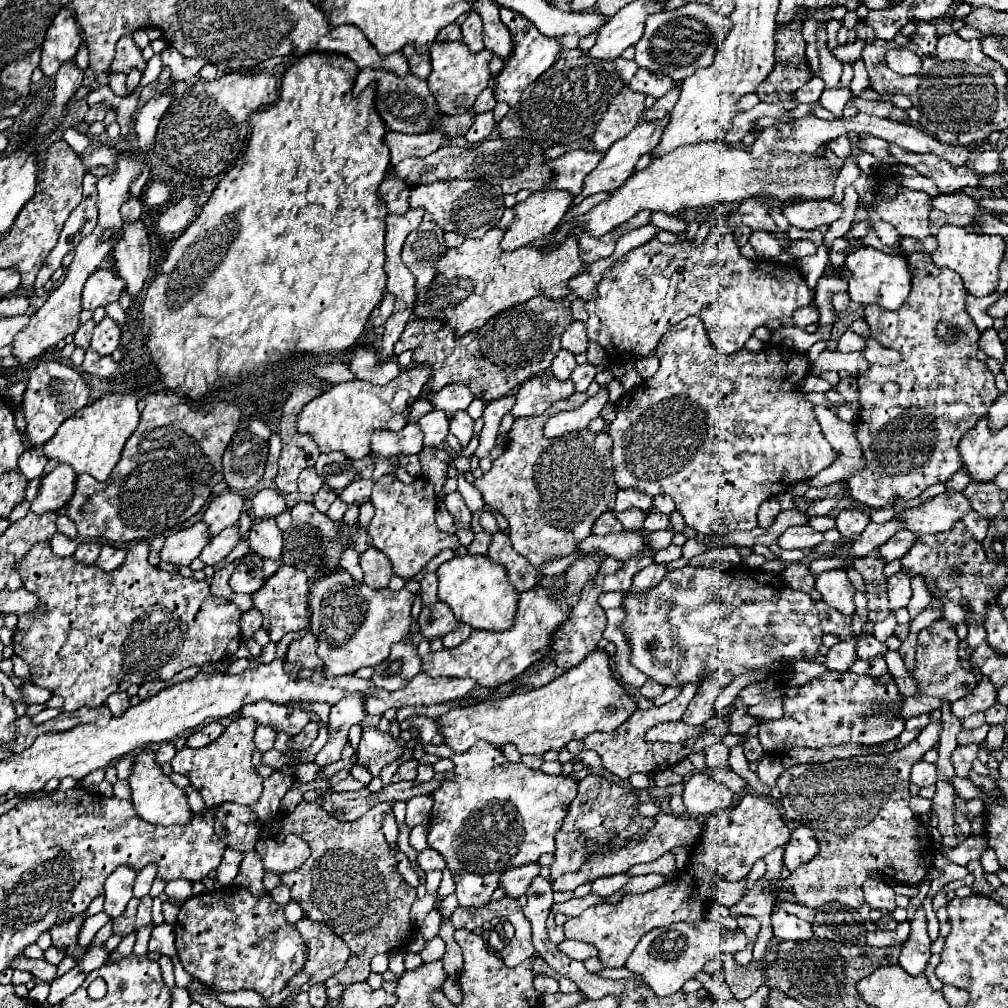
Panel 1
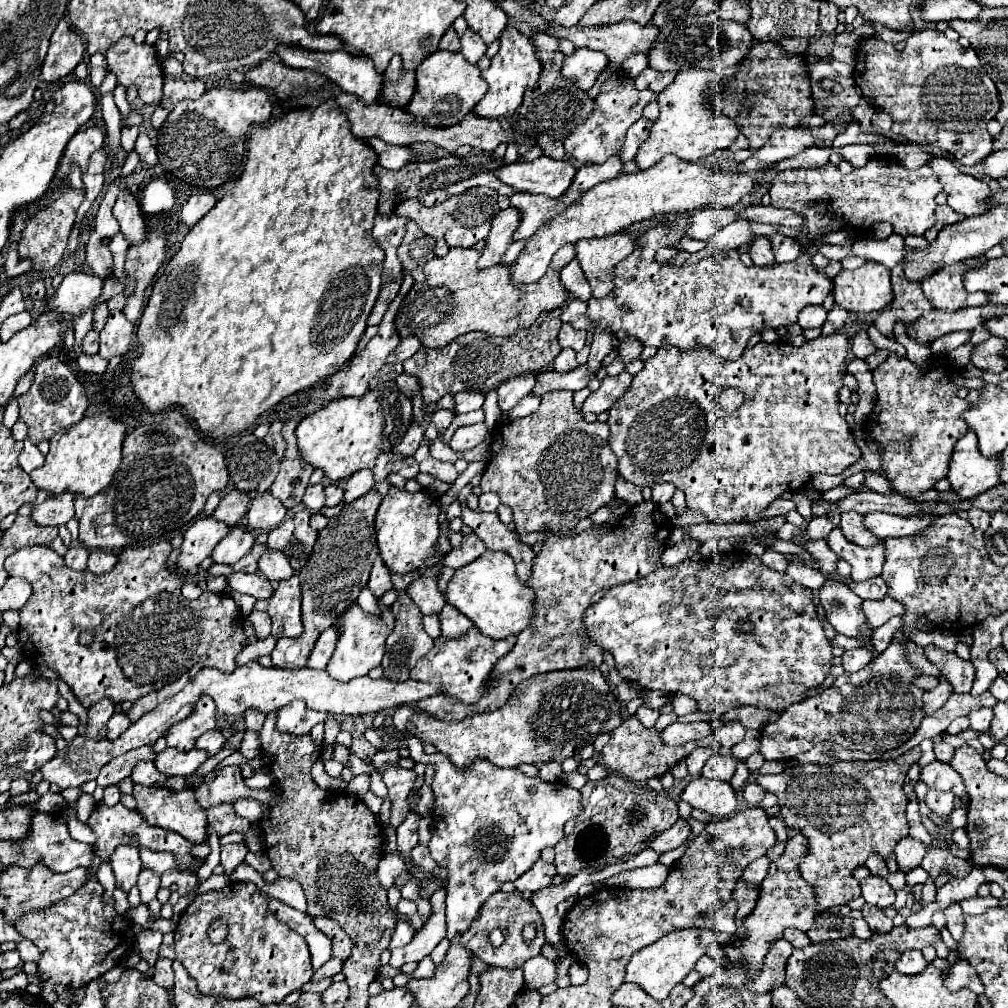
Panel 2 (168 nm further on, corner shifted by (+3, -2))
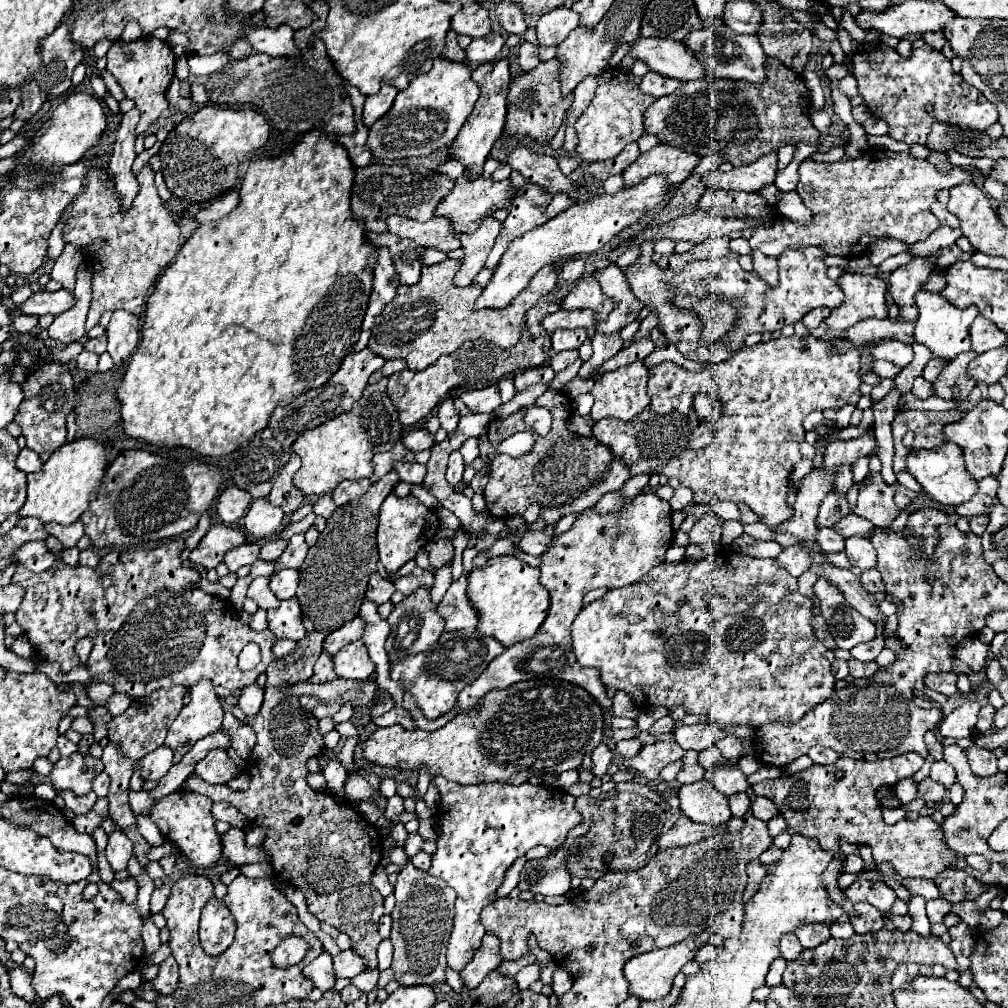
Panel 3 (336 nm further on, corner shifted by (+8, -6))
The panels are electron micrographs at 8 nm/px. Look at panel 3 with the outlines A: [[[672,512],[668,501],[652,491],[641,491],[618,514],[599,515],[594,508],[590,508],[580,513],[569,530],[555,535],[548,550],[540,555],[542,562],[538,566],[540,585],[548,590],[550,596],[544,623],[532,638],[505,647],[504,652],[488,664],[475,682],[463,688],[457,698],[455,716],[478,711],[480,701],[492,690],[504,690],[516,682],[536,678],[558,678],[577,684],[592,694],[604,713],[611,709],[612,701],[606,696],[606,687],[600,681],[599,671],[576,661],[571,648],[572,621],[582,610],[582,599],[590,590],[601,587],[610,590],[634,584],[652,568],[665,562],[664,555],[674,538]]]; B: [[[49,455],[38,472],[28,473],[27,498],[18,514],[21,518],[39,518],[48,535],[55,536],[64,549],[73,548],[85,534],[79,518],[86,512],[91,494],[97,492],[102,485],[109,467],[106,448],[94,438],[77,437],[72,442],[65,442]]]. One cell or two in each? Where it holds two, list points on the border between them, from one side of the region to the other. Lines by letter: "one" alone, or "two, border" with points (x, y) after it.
A: one
B: two, border (78, 522), (75, 521), (66, 525), (57, 522), (44, 523)

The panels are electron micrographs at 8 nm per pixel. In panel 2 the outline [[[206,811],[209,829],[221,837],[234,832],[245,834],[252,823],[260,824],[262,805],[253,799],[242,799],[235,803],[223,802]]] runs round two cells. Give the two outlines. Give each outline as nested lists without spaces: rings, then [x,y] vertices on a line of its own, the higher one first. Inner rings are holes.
[[[242,799],[241,801],[235,801],[234,808],[237,814],[240,814],[243,818],[247,818],[249,822],[260,824],[262,813],[261,803],[253,799]]]
[[[223,802],[206,811],[208,827],[215,831],[219,837],[234,832],[245,834],[252,826],[252,823],[247,818],[243,818],[240,814],[237,814],[234,803]]]

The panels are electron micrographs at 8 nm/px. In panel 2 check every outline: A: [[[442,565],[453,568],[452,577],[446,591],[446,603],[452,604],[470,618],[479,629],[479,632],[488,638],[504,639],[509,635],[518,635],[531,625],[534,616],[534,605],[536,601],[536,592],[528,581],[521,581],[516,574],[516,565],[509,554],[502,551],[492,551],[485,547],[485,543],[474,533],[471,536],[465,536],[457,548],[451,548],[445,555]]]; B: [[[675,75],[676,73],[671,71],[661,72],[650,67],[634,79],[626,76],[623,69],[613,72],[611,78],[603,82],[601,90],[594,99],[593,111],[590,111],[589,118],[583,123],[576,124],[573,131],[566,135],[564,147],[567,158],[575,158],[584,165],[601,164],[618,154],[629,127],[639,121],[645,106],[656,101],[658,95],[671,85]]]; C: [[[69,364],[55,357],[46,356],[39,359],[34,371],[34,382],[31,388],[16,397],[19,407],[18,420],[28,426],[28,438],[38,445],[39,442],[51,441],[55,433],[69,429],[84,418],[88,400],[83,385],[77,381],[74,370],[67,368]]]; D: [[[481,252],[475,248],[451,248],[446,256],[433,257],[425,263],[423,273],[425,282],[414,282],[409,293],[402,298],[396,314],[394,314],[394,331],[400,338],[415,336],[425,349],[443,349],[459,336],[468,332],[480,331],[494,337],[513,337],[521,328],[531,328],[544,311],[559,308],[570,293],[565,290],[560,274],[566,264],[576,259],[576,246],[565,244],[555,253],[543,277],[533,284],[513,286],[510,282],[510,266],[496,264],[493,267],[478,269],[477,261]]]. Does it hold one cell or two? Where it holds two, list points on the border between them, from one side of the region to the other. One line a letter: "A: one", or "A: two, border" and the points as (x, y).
A: two, border (488, 549), (468, 564), (454, 571)
B: two, border (634, 79), (633, 82), (637, 88), (652, 90), (658, 94)
C: one
D: one

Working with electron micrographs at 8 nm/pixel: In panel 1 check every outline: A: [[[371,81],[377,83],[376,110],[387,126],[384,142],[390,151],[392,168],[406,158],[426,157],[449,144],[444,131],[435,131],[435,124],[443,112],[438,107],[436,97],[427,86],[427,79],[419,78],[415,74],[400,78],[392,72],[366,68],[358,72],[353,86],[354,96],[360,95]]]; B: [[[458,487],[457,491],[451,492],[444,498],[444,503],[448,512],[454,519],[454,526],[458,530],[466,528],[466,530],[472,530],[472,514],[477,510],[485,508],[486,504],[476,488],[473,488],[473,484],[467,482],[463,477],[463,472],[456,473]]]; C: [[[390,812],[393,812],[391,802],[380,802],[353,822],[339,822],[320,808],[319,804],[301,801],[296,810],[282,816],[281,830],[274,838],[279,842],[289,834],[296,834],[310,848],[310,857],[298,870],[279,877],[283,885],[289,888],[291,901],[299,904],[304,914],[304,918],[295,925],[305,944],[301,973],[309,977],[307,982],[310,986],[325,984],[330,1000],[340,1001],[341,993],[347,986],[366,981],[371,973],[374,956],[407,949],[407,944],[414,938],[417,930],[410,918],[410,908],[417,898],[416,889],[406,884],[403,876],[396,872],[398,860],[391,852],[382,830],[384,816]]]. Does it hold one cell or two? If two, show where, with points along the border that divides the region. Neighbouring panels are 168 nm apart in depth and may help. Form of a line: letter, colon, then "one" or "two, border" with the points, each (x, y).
A: two, border (387, 131), (401, 131), (409, 134), (434, 131)
B: two, border (457, 491), (465, 505), (472, 512)
C: two, border (304, 917), (321, 921), (327, 925), (349, 950), (347, 965), (325, 983)

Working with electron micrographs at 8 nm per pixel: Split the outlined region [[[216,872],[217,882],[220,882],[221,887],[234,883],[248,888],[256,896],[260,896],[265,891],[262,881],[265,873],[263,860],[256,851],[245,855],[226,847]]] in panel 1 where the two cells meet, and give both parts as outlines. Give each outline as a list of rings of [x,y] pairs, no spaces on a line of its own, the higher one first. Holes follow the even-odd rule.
[[[226,847],[220,865],[216,868],[217,882],[220,882],[221,887],[233,884],[238,875],[239,866],[244,855],[245,854],[242,854],[242,852]]]
[[[256,851],[248,852],[241,860],[238,875],[233,883],[260,896],[265,891],[262,881],[264,873],[263,860],[259,854]]]

